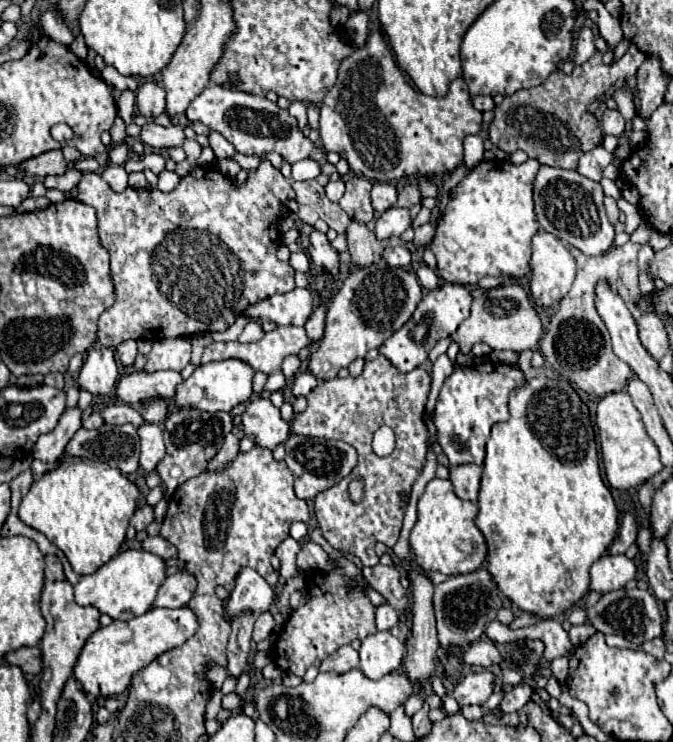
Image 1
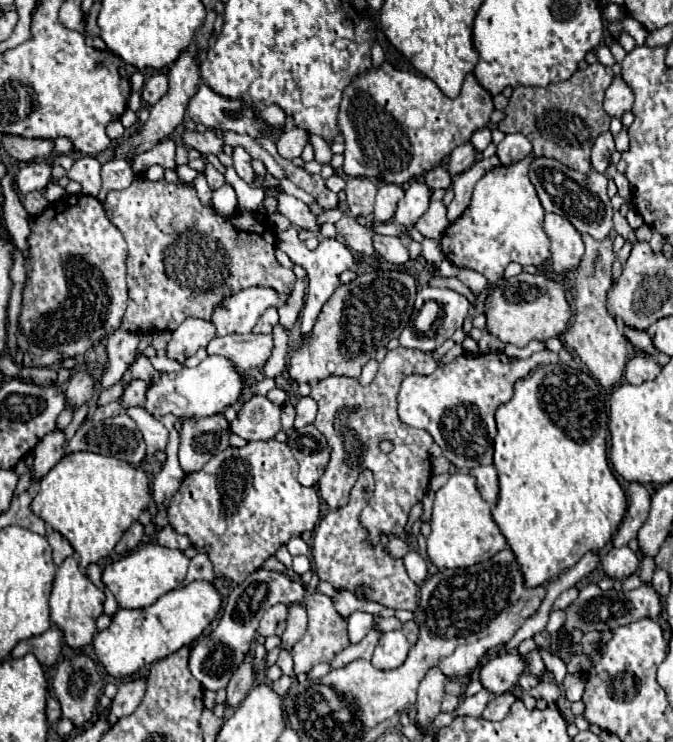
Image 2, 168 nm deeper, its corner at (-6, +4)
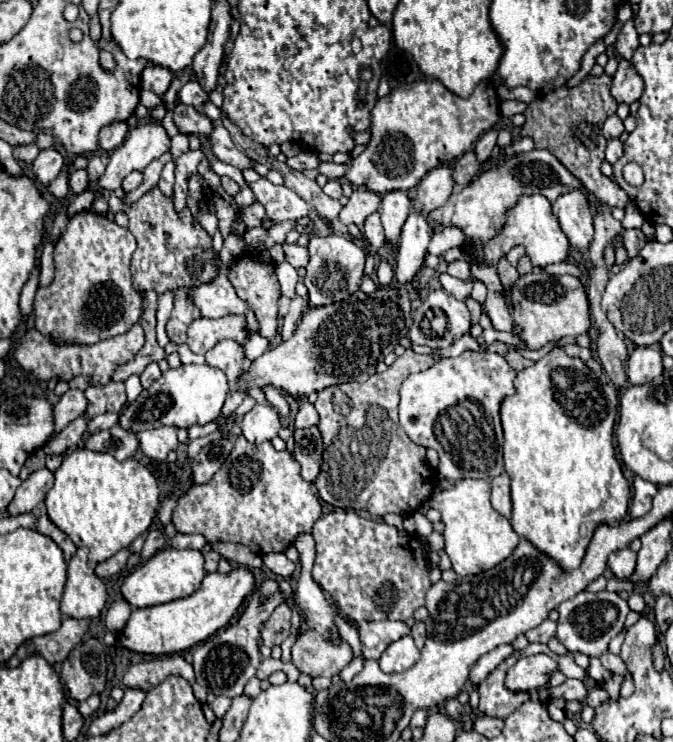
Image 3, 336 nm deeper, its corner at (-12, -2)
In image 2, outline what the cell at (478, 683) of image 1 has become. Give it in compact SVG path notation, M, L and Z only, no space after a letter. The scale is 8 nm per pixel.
M502 652L496 658L488 660L480 668L480 682L494 694L510 692L518 678L526 672L528 664L522 654L508 654Z

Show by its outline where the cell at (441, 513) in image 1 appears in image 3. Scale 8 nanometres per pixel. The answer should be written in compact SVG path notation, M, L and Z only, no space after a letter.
M458 480L452 490L434 492L430 496L430 506L442 514L446 554L458 576L470 576L494 568L514 552L520 540L516 532L512 532L510 522L490 506L490 484L486 480Z

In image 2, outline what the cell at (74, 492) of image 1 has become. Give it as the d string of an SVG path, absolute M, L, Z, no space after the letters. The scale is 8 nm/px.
M74 452L40 480L38 494L32 500L32 512L58 530L74 548L80 566L106 558L122 534L138 520L150 502L148 476L114 456L94 452Z

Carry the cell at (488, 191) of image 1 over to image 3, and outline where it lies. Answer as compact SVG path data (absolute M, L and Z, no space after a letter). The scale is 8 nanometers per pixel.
M542 194L520 196L516 206L506 210L506 222L504 222L502 230L494 238L490 238L490 240L486 240L484 244L478 246L480 262L496 268L498 260L504 258L516 246L524 246L526 248L526 256L532 260L534 268L544 268L548 264L558 264L558 262L566 260L568 250L570 250L568 238L564 236L564 232L556 224L556 218L552 216L550 202Z

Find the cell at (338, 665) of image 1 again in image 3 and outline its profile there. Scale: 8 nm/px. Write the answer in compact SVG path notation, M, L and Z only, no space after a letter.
M358 622L358 632L362 640L362 654L368 660L378 660L382 652L392 644L394 640L402 638L404 634L410 634L410 628L404 622Z

